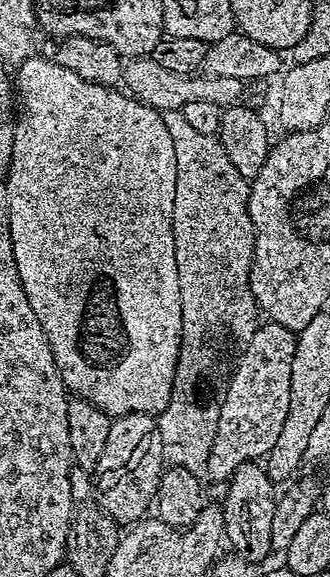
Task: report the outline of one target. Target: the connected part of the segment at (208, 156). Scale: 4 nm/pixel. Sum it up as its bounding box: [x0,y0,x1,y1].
[158,111,257,472]

